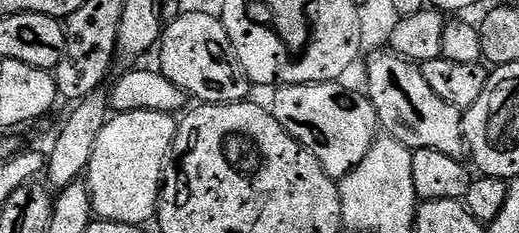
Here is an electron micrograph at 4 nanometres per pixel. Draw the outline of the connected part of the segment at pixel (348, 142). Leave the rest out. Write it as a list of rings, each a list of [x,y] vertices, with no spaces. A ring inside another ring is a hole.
[[[320,81],[319,83],[307,83],[306,85],[281,85],[276,92],[277,91],[278,93],[273,97],[273,105],[271,104],[273,118],[276,119],[302,147],[309,149],[311,155],[315,155],[315,159],[319,159],[323,171],[327,171],[329,177],[334,179],[346,177],[352,169],[359,167],[359,163],[363,163],[363,159],[367,159],[367,151],[371,151],[374,141],[376,141],[379,136],[379,122],[375,107],[370,103],[368,96],[366,96],[364,92],[356,93],[355,90],[348,89],[345,83],[338,83],[336,81]]]

